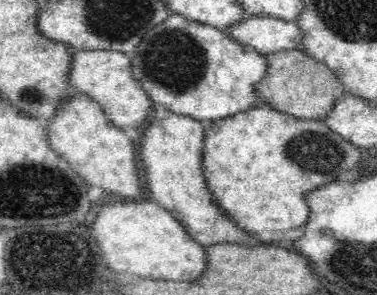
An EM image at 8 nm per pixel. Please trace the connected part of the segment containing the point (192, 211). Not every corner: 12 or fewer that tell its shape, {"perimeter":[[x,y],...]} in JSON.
{"perimeter":[[153,117],[139,157],[149,199],[195,242],[255,246],[220,208],[204,168],[205,130]]}

